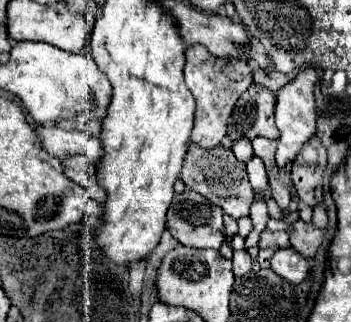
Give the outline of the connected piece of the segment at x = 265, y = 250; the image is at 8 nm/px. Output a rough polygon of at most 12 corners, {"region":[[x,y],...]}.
{"region":[[288,232],[260,234],[258,264],[270,268],[276,250],[288,248]]}

